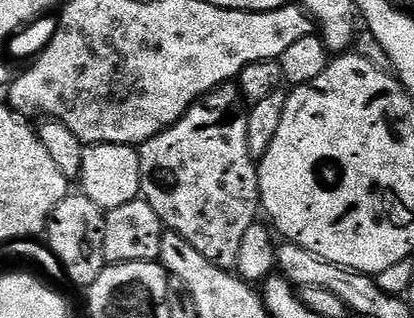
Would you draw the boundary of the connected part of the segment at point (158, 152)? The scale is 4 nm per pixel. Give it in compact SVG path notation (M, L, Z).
M238 85L220 86L194 102L181 120L142 143L138 152L141 196L149 208L161 216L164 227L170 233L189 240L189 244L193 244L193 248L197 248L205 260L217 264L217 268L234 271L237 255L241 252L241 240L249 224L253 224L261 214L259 168L249 152L247 115Z

